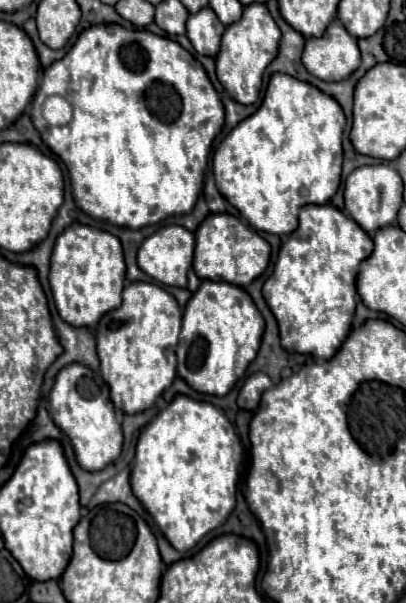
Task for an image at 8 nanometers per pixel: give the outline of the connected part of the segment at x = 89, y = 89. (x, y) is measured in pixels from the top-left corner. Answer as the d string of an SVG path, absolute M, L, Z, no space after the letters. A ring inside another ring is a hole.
M102 23L102 25L92 25L92 27L84 29L78 35L72 49L60 61L54 61L50 67L44 69L40 87L38 87L38 91L34 95L34 101L32 101L32 123L40 131L42 141L64 161L64 165L68 169L68 175L70 175L74 199L76 199L78 207L84 213L88 213L94 219L102 219L102 221L108 221L108 223L114 223L114 225L120 225L120 227L140 229L140 227L146 227L146 225L154 225L158 221L166 219L168 215L190 213L192 211L192 207L194 207L194 203L200 195L200 189L202 189L204 169L208 165L208 153L210 153L212 141L224 125L224 107L222 107L220 97L218 97L216 89L212 87L206 71L204 71L204 67L178 41L154 35L146 29L126 29L126 27L116 25L116 23ZM50 95L60 95L60 97L68 99L68 103L72 105L74 117L68 125L48 125L46 119L42 117L42 105L40 103L44 103L44 99L50 97Z

